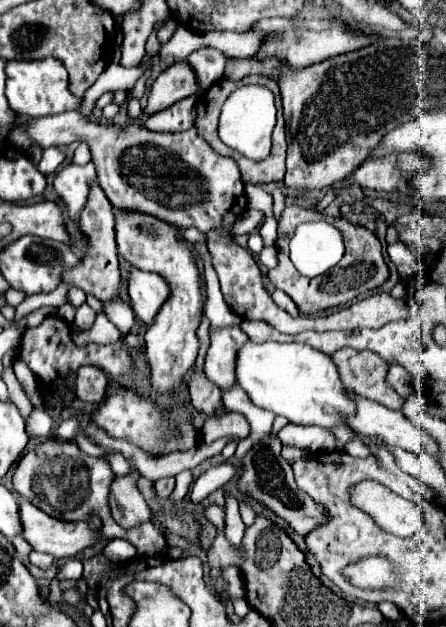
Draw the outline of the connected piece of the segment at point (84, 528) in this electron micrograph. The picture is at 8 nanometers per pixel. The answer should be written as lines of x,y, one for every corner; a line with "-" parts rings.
17,497
19,501
19,519
23,525
23,539
33,547
33,551
41,551
41,553
49,553
55,559
67,559
77,555
79,551
83,551
85,547
91,547
97,541
95,529
99,527
99,519
91,519
89,523
63,523
55,517
47,517
47,513
35,509
35,505
31,505
25,497

